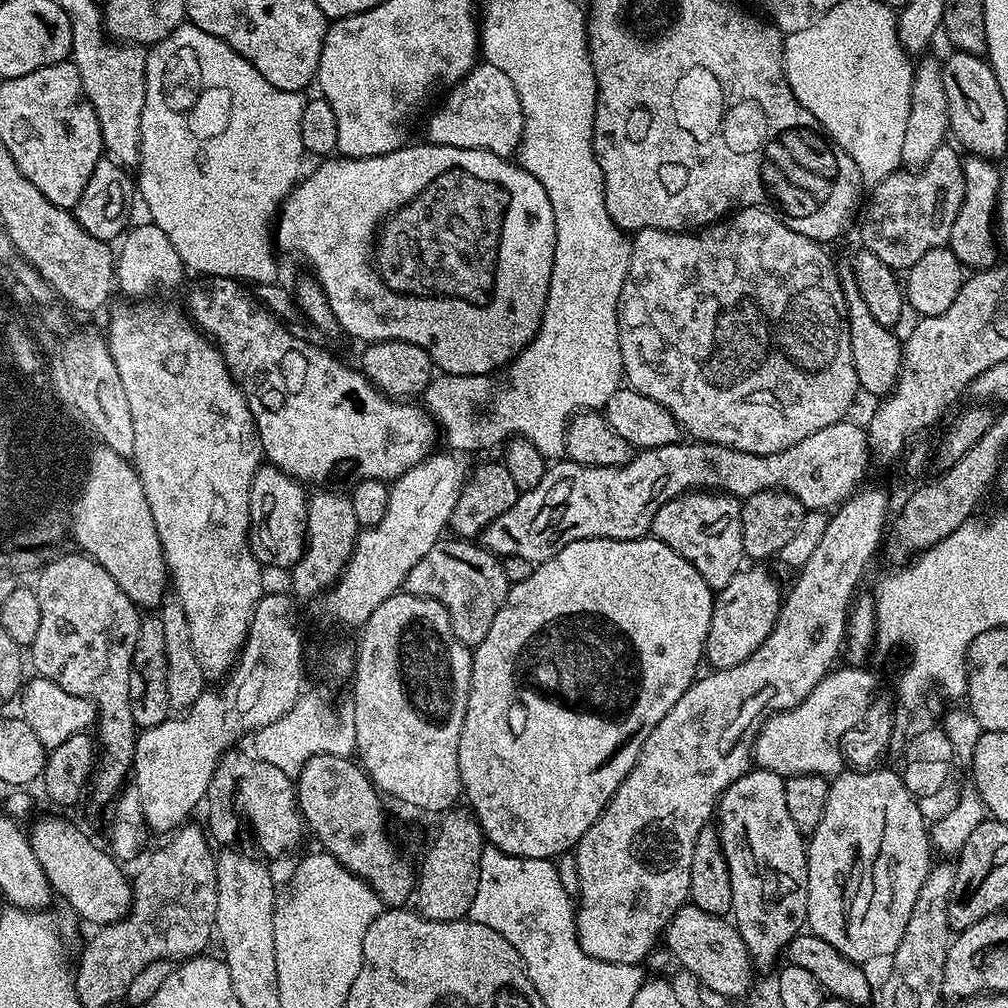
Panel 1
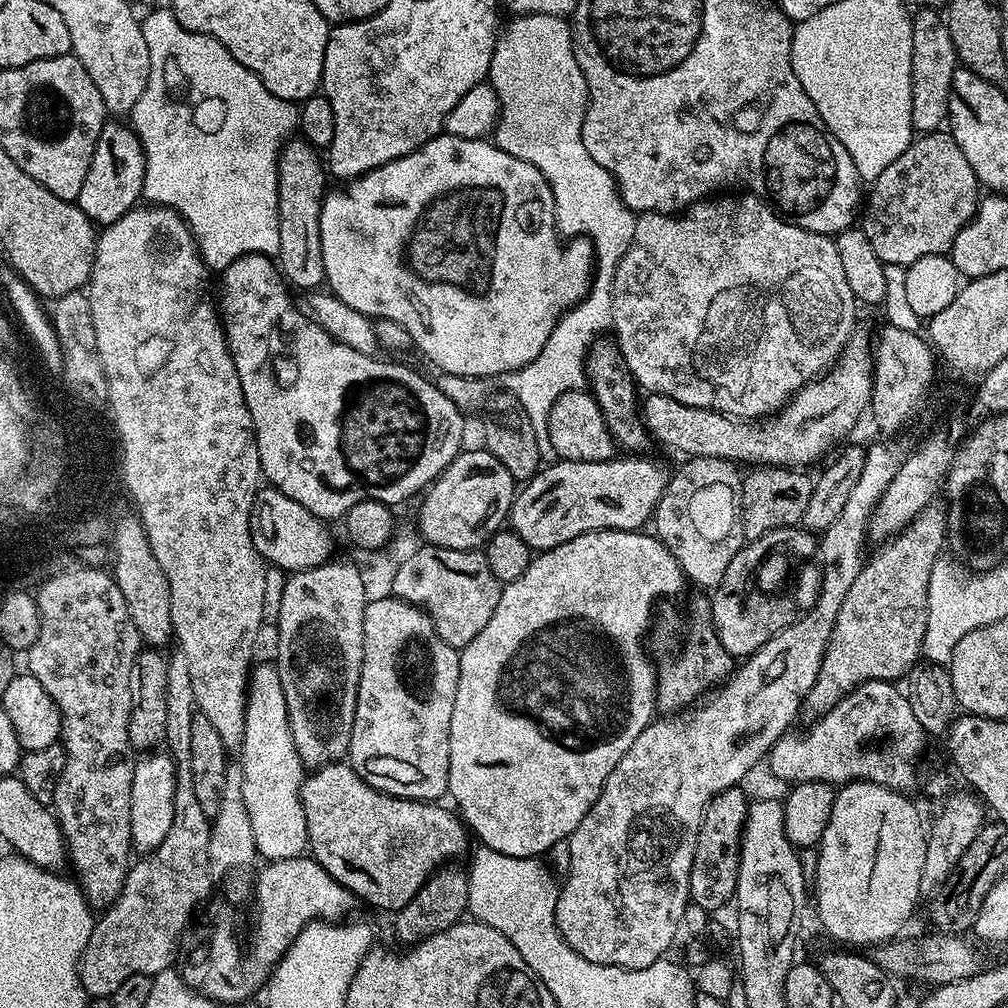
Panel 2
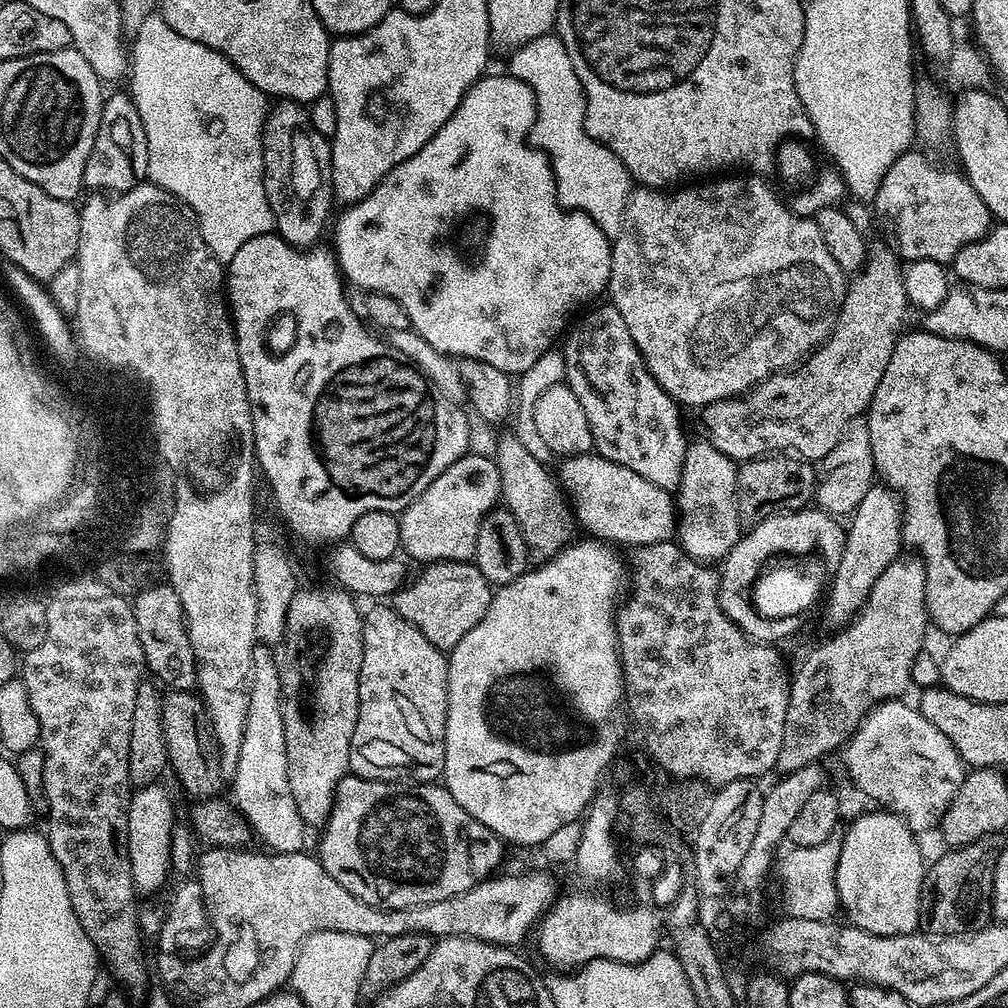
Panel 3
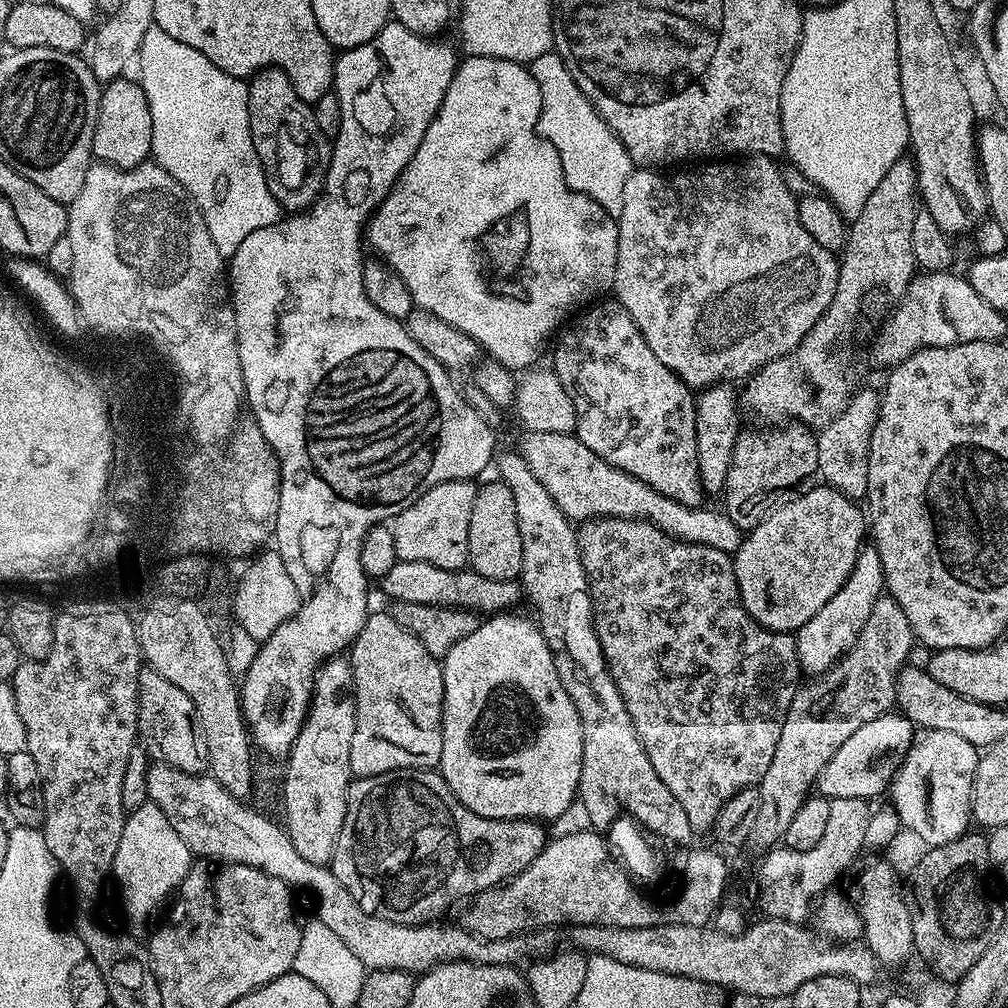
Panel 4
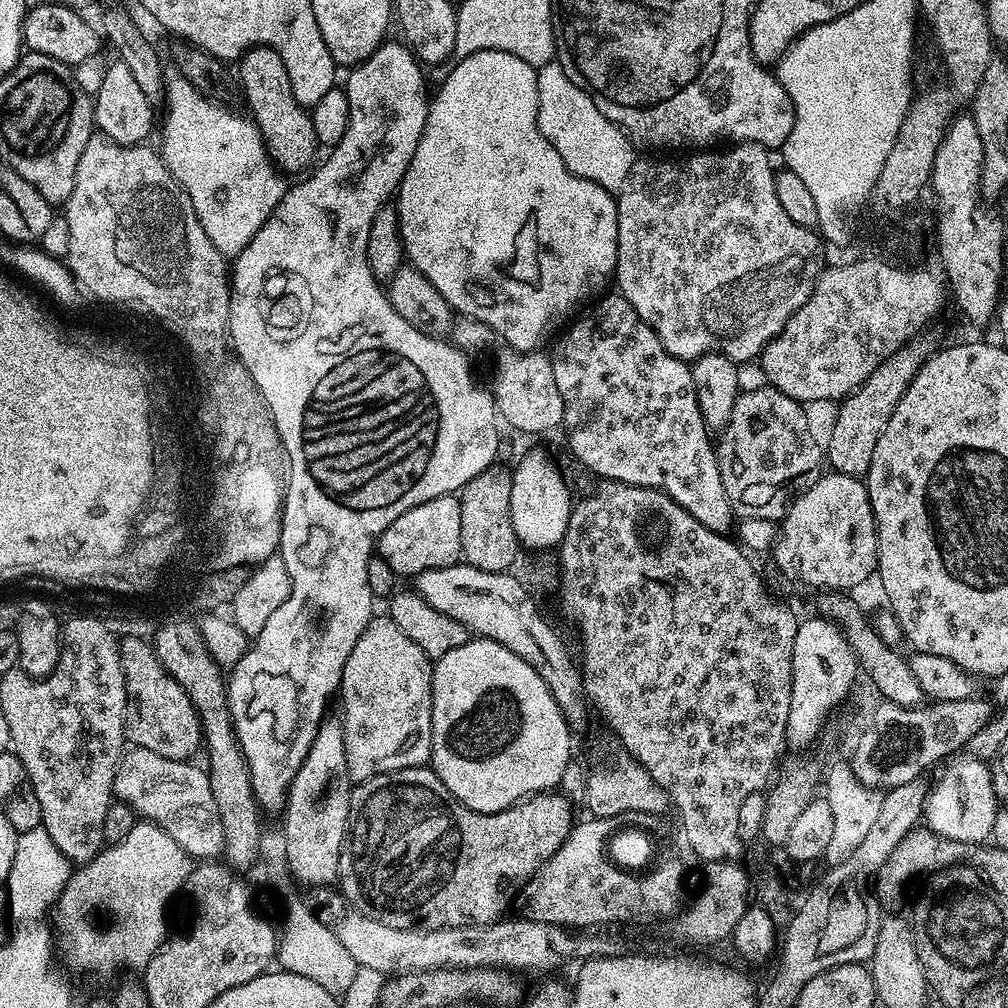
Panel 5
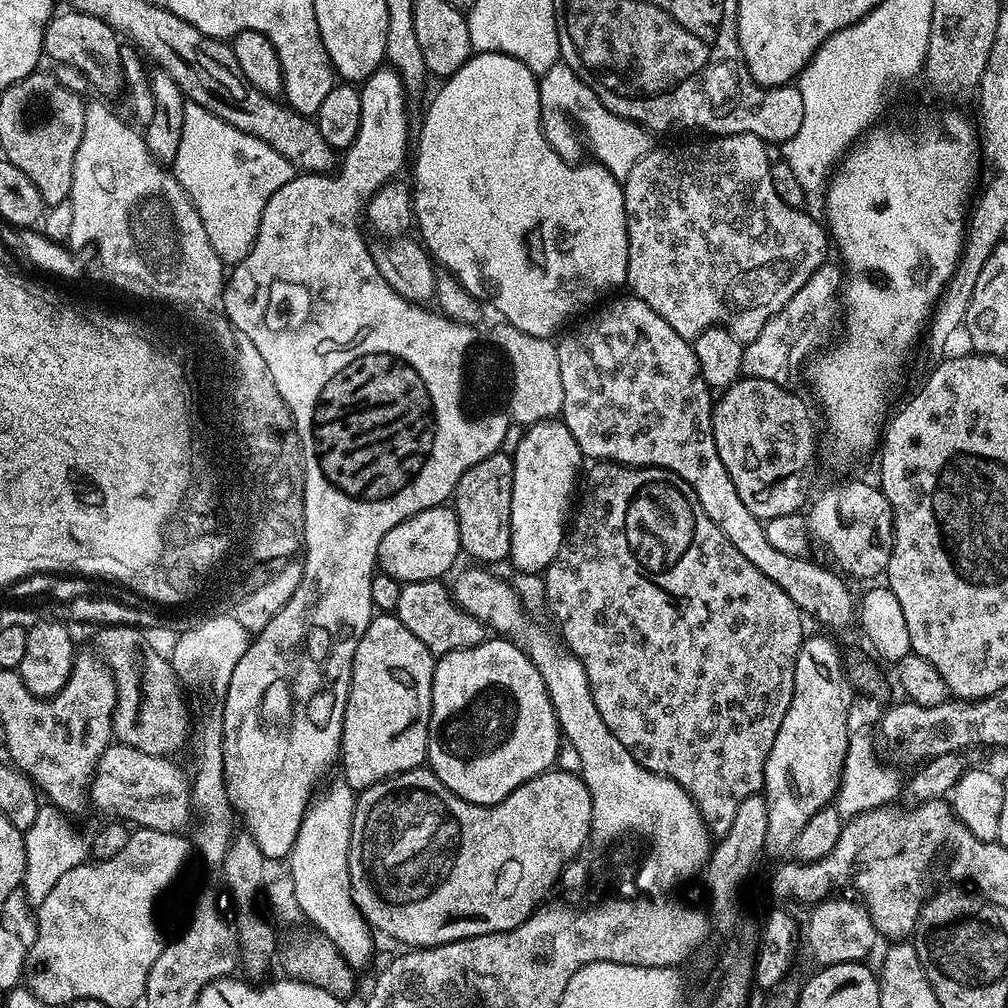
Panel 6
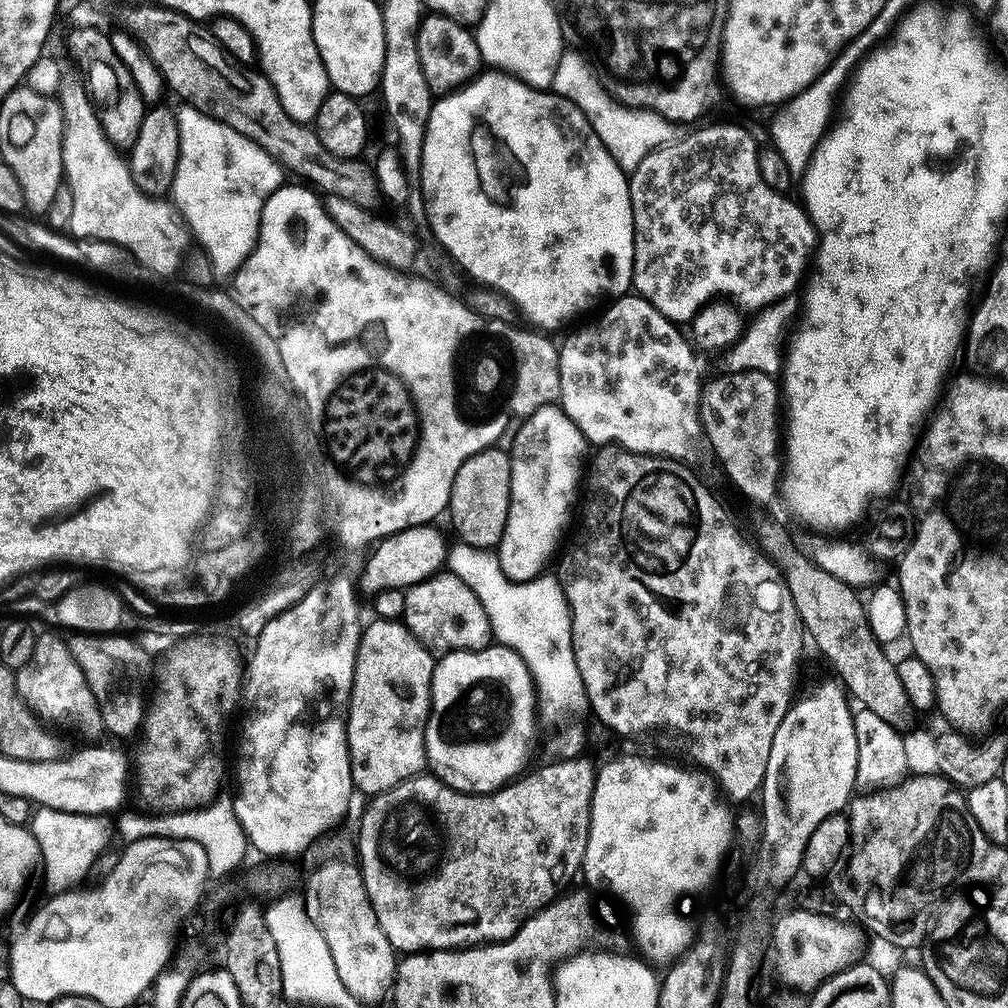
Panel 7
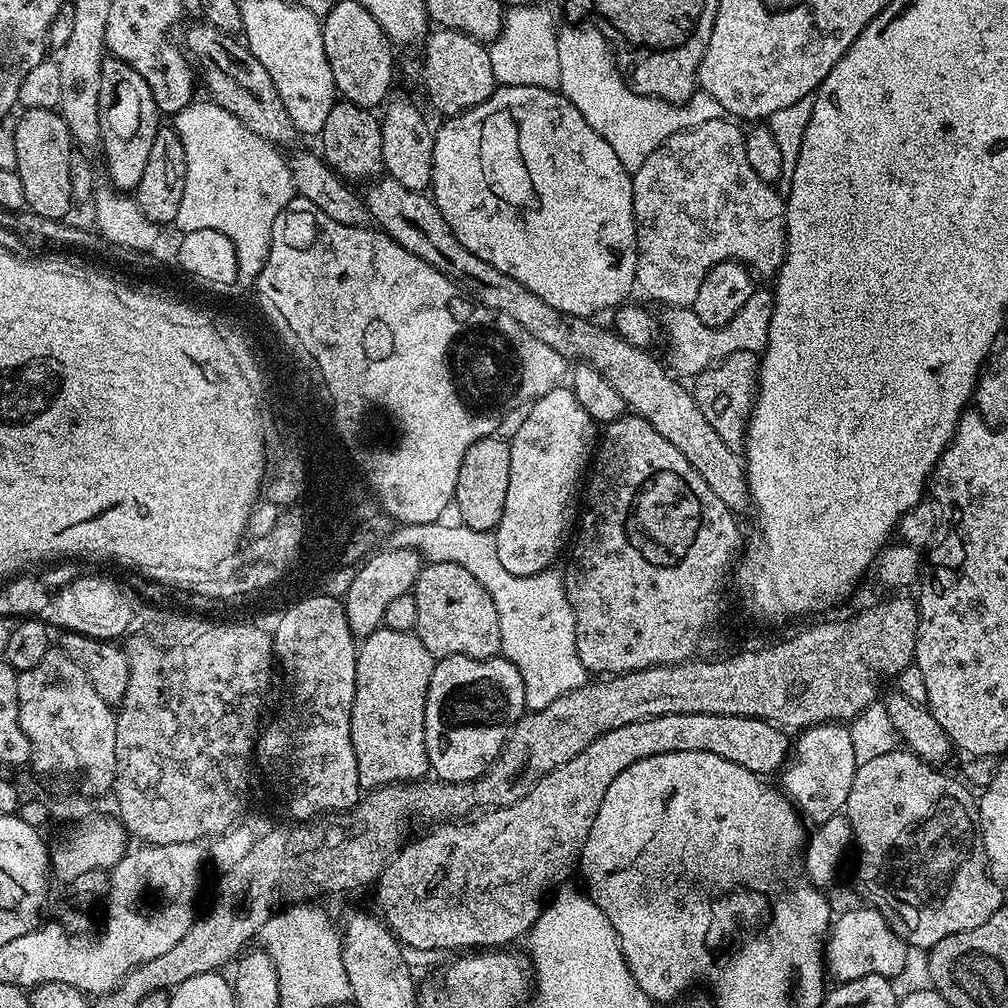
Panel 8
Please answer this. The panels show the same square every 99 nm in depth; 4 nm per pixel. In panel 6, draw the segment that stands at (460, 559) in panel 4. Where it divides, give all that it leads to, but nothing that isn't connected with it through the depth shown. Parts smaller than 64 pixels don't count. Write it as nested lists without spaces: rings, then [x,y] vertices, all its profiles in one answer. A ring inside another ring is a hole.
[[[441,506],[439,508],[427,508],[402,522],[398,522],[398,526],[394,526],[394,530],[390,530],[386,534],[386,538],[382,538],[382,542],[378,546],[376,562],[383,575],[392,576],[404,584],[413,584],[419,580],[438,580],[447,577],[447,572],[453,571],[452,563],[458,558],[461,559],[461,556],[458,518],[451,507]]]

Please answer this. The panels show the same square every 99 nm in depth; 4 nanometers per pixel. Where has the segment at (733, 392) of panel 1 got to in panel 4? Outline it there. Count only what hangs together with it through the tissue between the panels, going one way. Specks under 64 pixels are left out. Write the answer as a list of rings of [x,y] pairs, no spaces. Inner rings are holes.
[[[755,154],[745,155],[743,158],[732,158],[727,162],[704,162],[701,168],[696,168],[693,172],[676,172],[680,170],[672,170],[669,176],[663,176],[663,171],[653,170],[650,168],[637,167],[631,174],[630,178],[626,178],[626,186],[622,190],[622,214],[618,217],[616,229],[618,230],[618,266],[616,267],[616,287],[614,289],[615,299],[620,301],[621,306],[630,314],[630,318],[634,318],[634,326],[638,326],[638,330],[642,334],[642,338],[646,338],[646,346],[650,346],[650,350],[654,350],[654,355],[658,358],[658,362],[662,362],[662,366],[666,366],[673,374],[680,379],[683,384],[687,384],[693,390],[703,390],[709,388],[711,384],[722,384],[725,382],[743,381],[745,378],[751,378],[760,368],[765,368],[770,362],[774,362],[774,358],[784,356],[787,352],[793,352],[802,342],[802,338],[806,338],[808,331],[816,325],[824,316],[824,312],[830,306],[830,302],[834,298],[834,290],[838,286],[838,274],[840,273],[840,265],[837,257],[833,253],[827,252],[822,246],[818,246],[818,242],[814,242],[814,238],[810,238],[810,234],[806,234],[806,230],[802,230],[802,222],[798,218],[798,200],[788,189],[788,184],[784,181],[784,176],[780,173],[780,168],[775,159],[770,156],[757,156]]]

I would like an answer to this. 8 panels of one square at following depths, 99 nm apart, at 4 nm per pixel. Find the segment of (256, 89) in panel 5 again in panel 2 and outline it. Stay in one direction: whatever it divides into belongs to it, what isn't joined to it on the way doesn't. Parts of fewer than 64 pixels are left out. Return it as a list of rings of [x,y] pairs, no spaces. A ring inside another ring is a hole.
[[[292,138],[280,149],[276,256],[280,275],[293,289],[316,290],[325,283],[322,242],[320,241],[320,210],[326,195],[324,172],[326,176],[321,153],[307,140]]]

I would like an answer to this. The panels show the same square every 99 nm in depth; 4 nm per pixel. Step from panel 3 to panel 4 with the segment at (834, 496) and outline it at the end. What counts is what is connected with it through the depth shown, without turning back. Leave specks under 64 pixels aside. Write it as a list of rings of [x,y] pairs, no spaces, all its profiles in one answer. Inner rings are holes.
[[[861,387],[852,393],[847,406],[816,436],[818,446],[818,476],[825,485],[840,491],[849,499],[860,502],[868,495],[870,482],[870,438],[874,422],[878,422],[881,393],[872,388]]]

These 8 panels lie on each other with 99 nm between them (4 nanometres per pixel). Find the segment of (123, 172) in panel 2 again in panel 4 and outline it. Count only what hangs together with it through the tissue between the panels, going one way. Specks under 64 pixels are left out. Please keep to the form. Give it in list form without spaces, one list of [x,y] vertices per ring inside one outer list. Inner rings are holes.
[[[121,78],[110,80],[103,85],[98,106],[98,118],[94,130],[92,155],[101,164],[112,164],[115,168],[137,168],[152,155],[152,123],[150,122],[150,106],[146,102],[146,94],[135,79]]]

